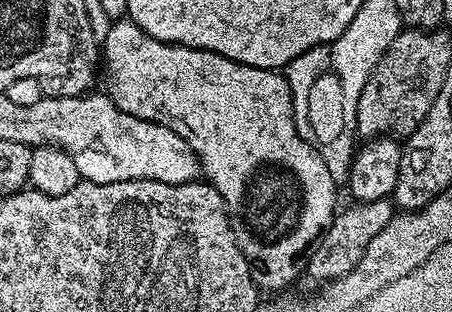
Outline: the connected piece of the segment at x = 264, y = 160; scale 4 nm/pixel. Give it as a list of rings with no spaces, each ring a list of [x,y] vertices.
[[[123,17],[111,22],[109,26],[110,28],[106,31],[106,39],[104,35],[100,43],[100,63],[104,68],[104,75],[106,71],[105,94],[109,95],[110,100],[124,113],[128,113],[132,117],[140,117],[144,121],[159,123],[168,129],[172,129],[172,133],[184,137],[184,141],[194,150],[194,156],[198,158],[201,174],[205,176],[210,186],[216,189],[216,193],[220,193],[220,197],[226,206],[226,214],[230,216],[234,233],[238,236],[238,247],[244,253],[244,257],[250,262],[250,272],[254,278],[254,283],[263,292],[285,292],[282,290],[297,277],[298,271],[300,275],[298,258],[302,254],[303,258],[322,238],[322,232],[329,229],[330,223],[336,214],[334,202],[338,199],[337,193],[334,192],[335,172],[323,161],[317,146],[310,139],[300,137],[300,133],[296,129],[294,106],[290,96],[290,82],[286,80],[285,74],[278,69],[269,71],[268,69],[237,63],[211,51],[199,51],[196,47],[181,47],[178,43],[156,41],[156,37],[144,33],[144,29],[140,29],[140,25],[133,23],[129,17]]]

